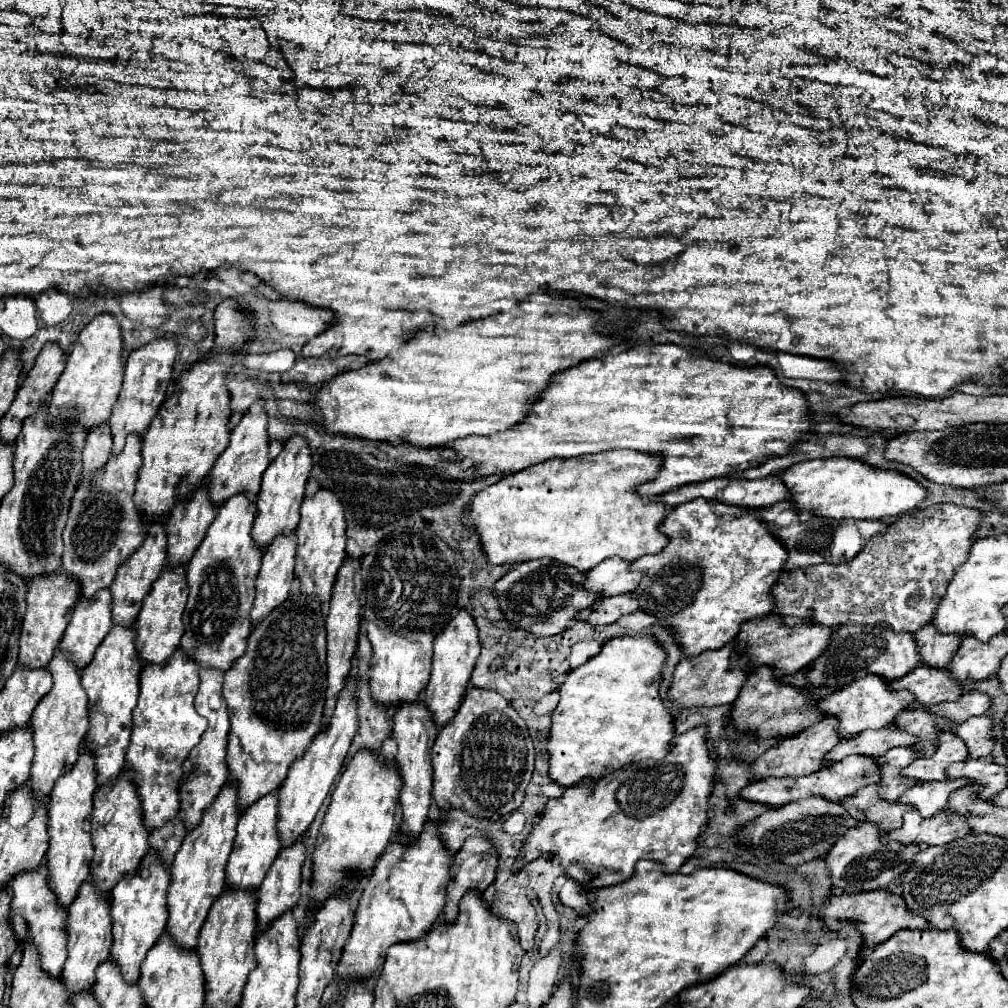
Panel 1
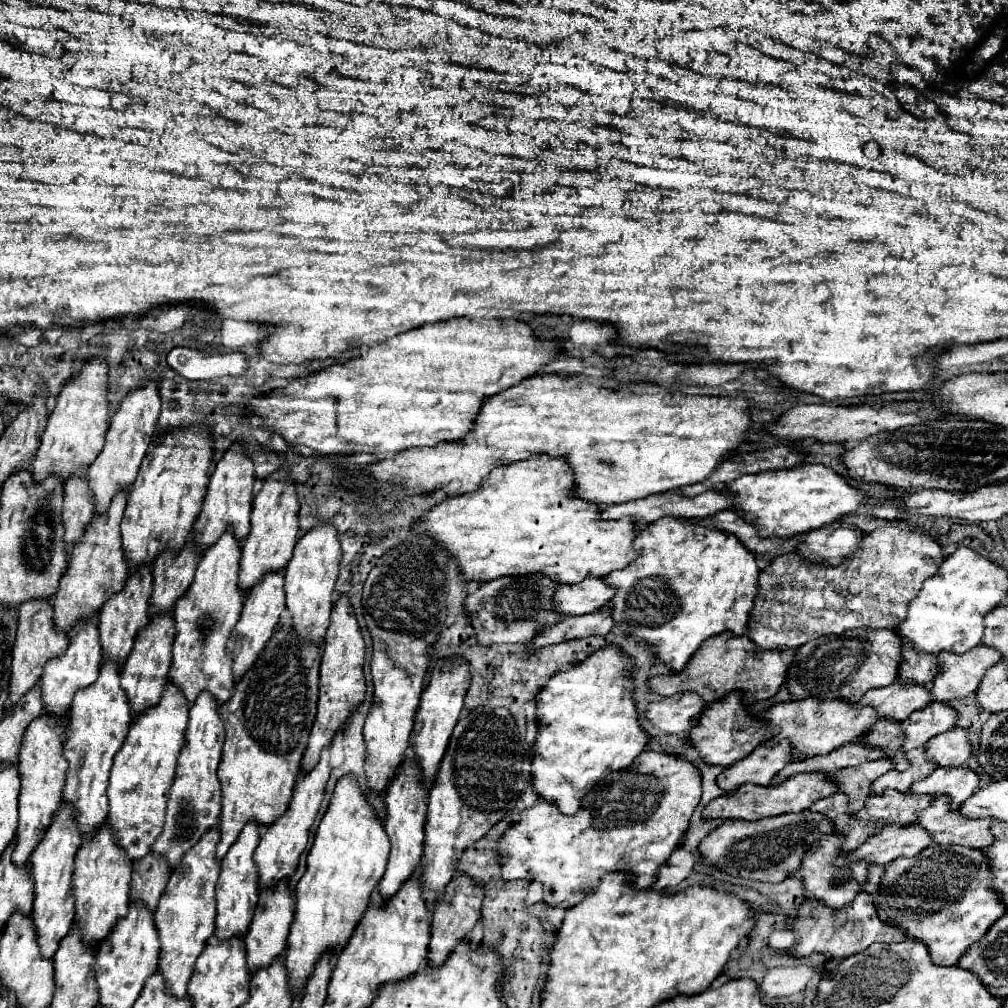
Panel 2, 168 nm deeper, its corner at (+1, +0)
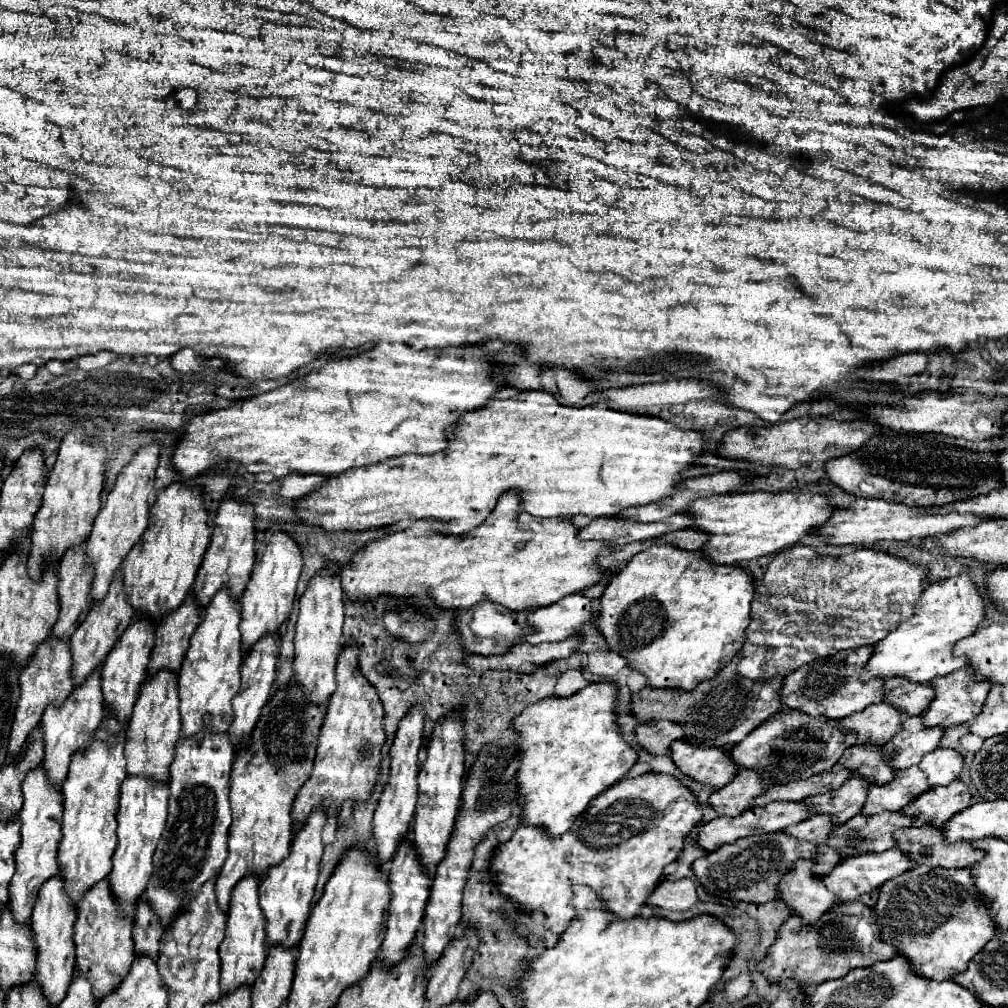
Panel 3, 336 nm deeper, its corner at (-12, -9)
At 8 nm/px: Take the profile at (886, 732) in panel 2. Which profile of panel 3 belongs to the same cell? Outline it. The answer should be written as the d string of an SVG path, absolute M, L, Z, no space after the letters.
M852 745L844 751L842 759L836 763L838 769L856 769L868 781L876 785L884 785L894 779L894 769L884 761L882 745Z

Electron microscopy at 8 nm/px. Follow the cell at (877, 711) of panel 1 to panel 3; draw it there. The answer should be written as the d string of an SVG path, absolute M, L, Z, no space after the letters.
M782 709L756 727L740 745L730 751L736 765L744 769L760 769L772 775L774 783L788 783L808 779L820 771L830 771L842 757L844 749L856 743L856 733L840 727L832 719L810 717L796 709Z

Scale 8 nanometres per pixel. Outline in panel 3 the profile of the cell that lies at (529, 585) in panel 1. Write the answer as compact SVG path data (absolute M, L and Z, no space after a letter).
M480 601L480 605L472 605L472 609L466 609L458 615L456 629L462 635L466 651L476 655L502 655L532 633L532 625L528 625L528 615L532 611L534 609L524 609L524 613L512 613L510 609L504 609L502 605L496 605L492 601Z

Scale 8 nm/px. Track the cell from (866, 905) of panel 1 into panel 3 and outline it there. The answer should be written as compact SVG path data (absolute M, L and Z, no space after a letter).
M848 901L836 905L830 913L826 913L818 923L804 925L798 917L790 917L784 921L784 925L778 931L776 943L768 949L768 955L758 963L758 971L764 973L764 977L772 983L780 983L786 979L794 979L802 985L812 983L824 983L830 979L844 977L850 969L856 967L870 967L878 961L886 961L896 957L896 947L888 945L880 939L878 931L876 935L868 935L868 941L854 943L856 925L864 921L864 925L876 929L876 915L872 907L866 907L858 901Z

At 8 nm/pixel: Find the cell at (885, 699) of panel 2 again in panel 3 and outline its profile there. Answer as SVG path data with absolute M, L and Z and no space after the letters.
M886 701L866 707L860 713L848 715L840 719L840 725L844 729L858 733L858 743L878 743L884 745L884 741L890 741L900 731L900 725L904 721L904 713L896 713L892 705Z

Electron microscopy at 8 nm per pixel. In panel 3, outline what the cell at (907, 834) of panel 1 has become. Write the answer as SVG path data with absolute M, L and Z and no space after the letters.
M894 847L894 849L888 849L884 853L864 853L860 857L848 857L848 861L838 863L832 873L824 875L822 881L840 901L854 901L862 893L878 889L880 885L884 885L890 879L896 879L898 875L902 875L908 869L914 869L912 861L908 861L908 857L898 853L898 849Z

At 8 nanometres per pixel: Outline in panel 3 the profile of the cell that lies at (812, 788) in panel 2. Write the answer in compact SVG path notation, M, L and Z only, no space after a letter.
M798 801L796 803L768 803L764 807L752 807L752 809L746 809L740 817L716 817L710 823L702 825L698 831L698 845L704 847L706 851L714 851L716 847L720 847L724 843L734 843L740 837L782 831L788 825L796 825L796 823L808 819L810 815L812 815L812 809L808 809L808 805L804 805L802 801L800 803Z

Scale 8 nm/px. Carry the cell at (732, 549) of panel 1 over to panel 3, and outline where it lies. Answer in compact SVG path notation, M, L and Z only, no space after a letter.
M658 543L648 547L646 551L640 551L638 555L634 555L628 565L624 569L620 569L612 581L606 585L606 591L600 599L600 615L598 615L598 631L606 637L608 647L616 653L620 653L622 657L626 657L628 665L632 665L636 671L642 671L648 679L650 685L656 689L694 689L700 681L712 679L744 645L744 631L748 627L750 621L750 605L752 605L752 597L754 597L754 575L750 573L750 569L744 569L740 565L708 565L708 561L704 561L704 557L700 557L700 551L686 551L680 549L676 545L668 545L668 543Z

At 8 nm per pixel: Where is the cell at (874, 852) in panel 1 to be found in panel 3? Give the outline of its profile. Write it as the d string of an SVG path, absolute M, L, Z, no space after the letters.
M800 859L780 881L780 899L800 915L806 923L816 923L830 907L838 905L838 899L822 883L822 877L812 873L814 861Z

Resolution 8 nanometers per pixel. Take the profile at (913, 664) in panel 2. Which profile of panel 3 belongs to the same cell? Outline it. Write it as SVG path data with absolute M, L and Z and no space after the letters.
M896 677L896 681L886 685L886 701L906 715L920 715L932 703L932 685L912 685L912 681Z

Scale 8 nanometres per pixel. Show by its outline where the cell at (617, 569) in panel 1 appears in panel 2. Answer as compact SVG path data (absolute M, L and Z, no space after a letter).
M595 578L581 584L559 584L553 594L553 610L561 616L583 616L607 606L613 594L613 588Z

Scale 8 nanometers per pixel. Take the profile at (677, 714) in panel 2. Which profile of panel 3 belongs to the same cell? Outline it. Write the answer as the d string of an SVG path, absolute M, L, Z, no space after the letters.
M652 721L636 727L638 743L652 755L670 755L670 745L684 737L684 727L672 721Z

